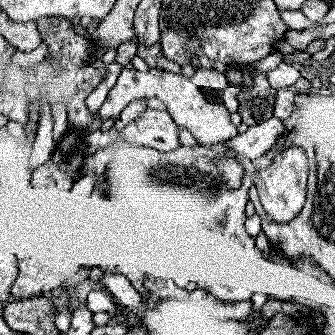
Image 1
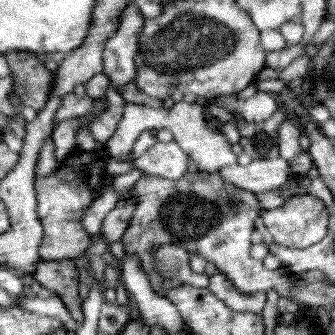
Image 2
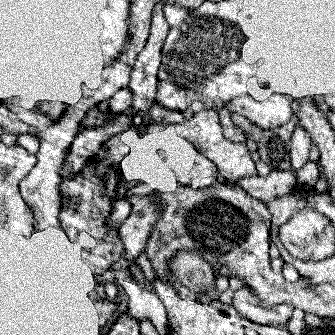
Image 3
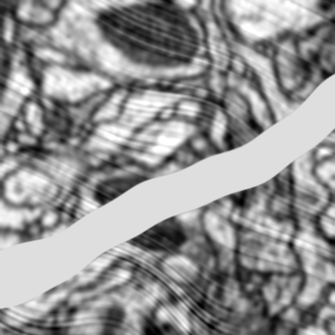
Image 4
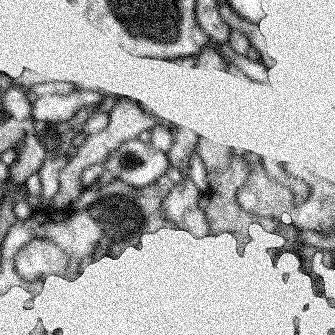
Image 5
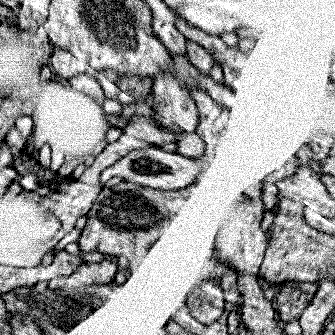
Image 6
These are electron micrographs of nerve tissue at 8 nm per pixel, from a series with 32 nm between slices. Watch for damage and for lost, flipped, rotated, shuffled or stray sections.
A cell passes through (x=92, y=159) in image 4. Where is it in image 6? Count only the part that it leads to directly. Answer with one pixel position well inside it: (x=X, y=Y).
(x=156, y=169)

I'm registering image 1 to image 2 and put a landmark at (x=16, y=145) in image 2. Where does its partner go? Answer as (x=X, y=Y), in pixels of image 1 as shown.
(x=15, y=127)

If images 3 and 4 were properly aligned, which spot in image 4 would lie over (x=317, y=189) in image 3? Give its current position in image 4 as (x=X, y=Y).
(x=17, y=150)

